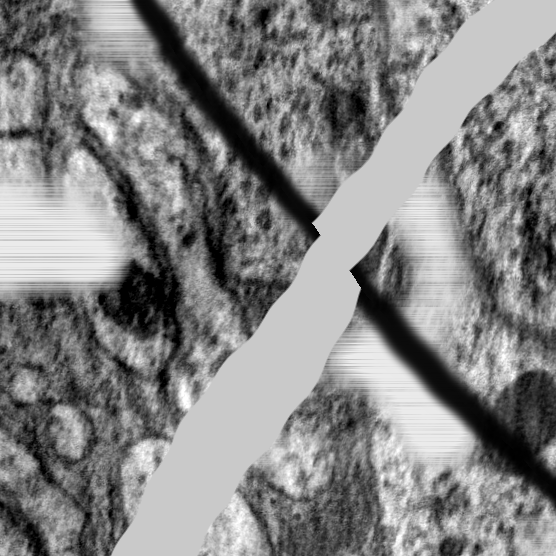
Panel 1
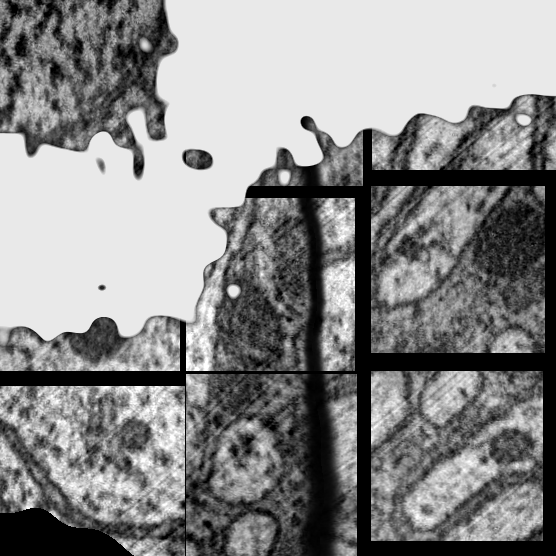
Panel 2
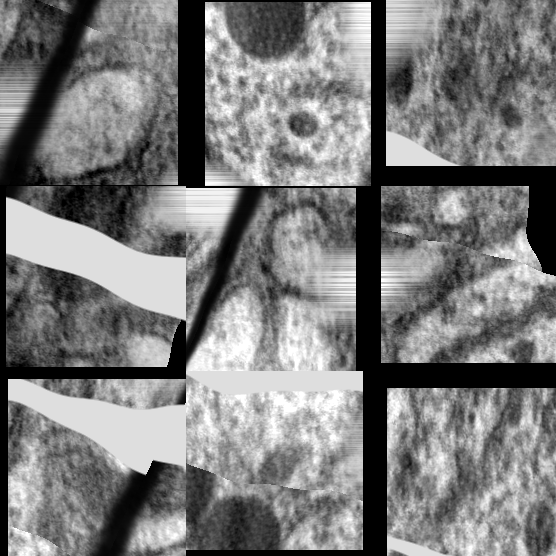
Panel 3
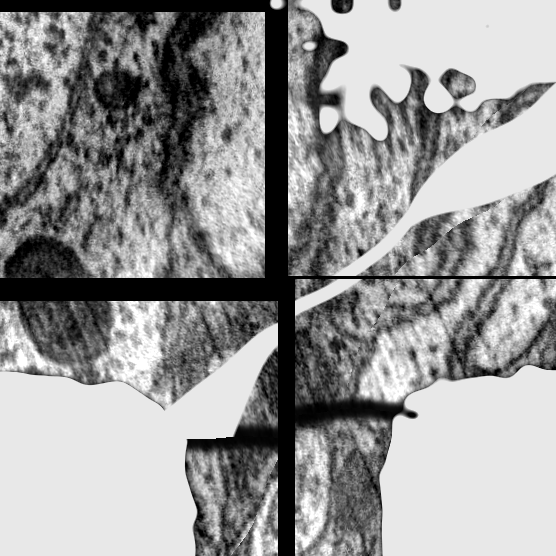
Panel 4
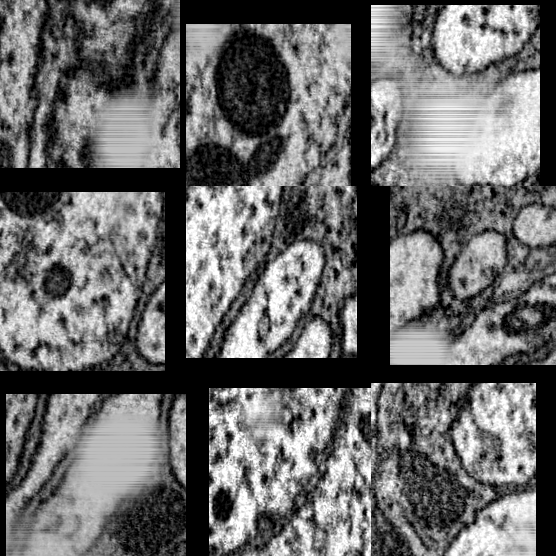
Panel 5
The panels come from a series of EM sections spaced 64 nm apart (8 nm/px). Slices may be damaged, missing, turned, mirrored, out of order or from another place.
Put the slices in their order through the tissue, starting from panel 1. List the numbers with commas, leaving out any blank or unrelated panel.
1, 3, 2, 5, 4

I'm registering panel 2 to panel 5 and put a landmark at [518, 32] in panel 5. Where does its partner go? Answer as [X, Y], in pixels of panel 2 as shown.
[341, 366]

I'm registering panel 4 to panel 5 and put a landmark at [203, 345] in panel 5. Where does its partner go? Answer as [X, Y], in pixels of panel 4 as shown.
[400, 203]

